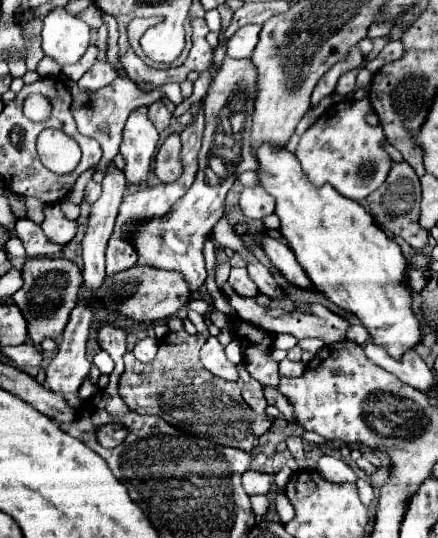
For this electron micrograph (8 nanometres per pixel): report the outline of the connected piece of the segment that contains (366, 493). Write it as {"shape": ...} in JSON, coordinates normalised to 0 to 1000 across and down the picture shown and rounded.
{"shape":[[[820,890],[820,894],[815,894],[815,905],[820,905],[820,928],[824,928],[833,939],[847,939],[852,928],[856,928],[856,916],[852,916],[847,898],[833,894],[833,890]]]}

